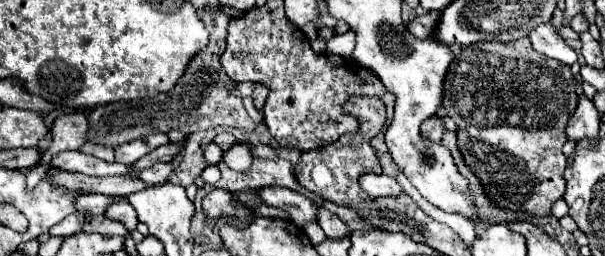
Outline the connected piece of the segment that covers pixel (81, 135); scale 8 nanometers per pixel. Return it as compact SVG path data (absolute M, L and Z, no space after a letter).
M68 115L68 117L56 117L54 127L52 127L52 147L46 151L42 161L28 169L21 169L27 175L36 166L49 164L52 155L60 151L70 151L70 149L80 149L86 143L86 133L88 133L88 117L86 115Z

